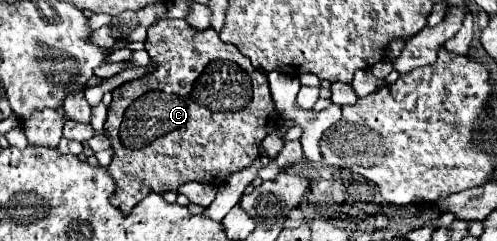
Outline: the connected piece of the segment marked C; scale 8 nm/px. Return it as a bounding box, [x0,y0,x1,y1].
[105,19,279,215]

